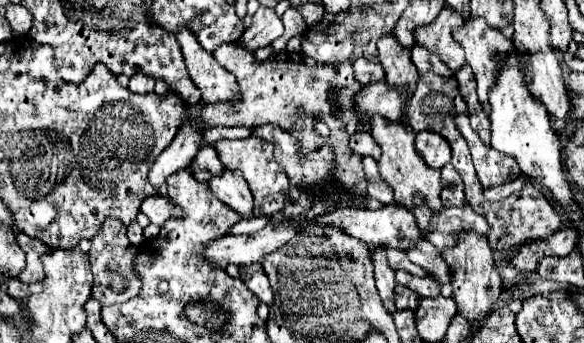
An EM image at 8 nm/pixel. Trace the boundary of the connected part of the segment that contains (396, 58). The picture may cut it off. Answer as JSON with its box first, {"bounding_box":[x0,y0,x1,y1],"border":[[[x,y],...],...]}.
{"bounding_box":[377,35,419,101],"border":[[[391,35],[381,37],[377,41],[377,49],[379,49],[379,63],[385,69],[385,83],[389,87],[403,87],[407,91],[407,101],[409,101],[419,77],[411,61],[411,51],[397,45],[395,37]]]}

